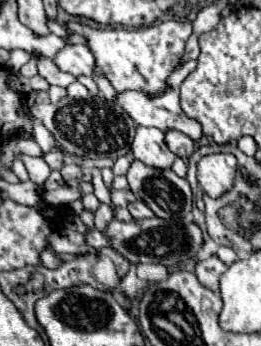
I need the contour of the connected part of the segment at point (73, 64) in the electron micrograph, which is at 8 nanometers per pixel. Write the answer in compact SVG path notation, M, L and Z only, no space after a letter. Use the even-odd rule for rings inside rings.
M69 44L65 48L61 48L55 58L53 58L55 66L63 72L69 72L73 76L93 76L93 64L95 58L91 56L89 48L83 44Z

